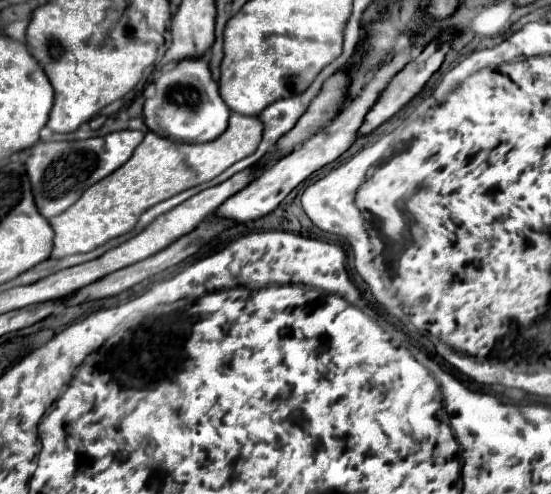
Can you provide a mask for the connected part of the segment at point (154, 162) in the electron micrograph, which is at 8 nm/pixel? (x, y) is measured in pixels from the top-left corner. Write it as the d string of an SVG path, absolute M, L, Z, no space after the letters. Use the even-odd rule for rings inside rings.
M233 113L229 117L227 131L215 141L203 145L181 145L157 137L155 133L147 133L143 143L123 167L87 189L87 193L83 193L83 197L79 197L79 201L67 209L67 213L51 217L49 225L55 231L51 259L93 251L105 245L109 239L129 233L135 227L139 215L151 205L157 205L195 185L207 183L239 159L251 155L261 141L261 131L263 125L257 117L239 117Z

